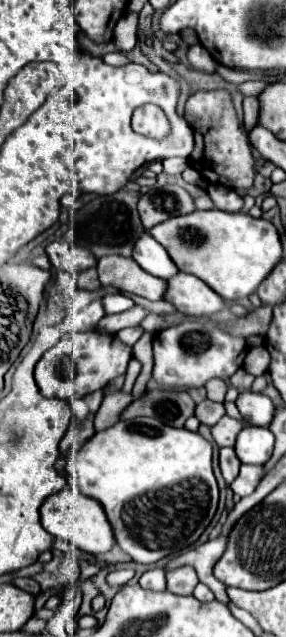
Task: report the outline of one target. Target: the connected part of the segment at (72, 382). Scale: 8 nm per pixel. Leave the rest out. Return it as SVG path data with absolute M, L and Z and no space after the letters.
M96 329L88 333L66 333L54 347L50 347L40 357L34 369L34 379L44 397L84 397L110 385L116 377L124 375L130 359L132 347L124 345L116 335L106 335Z

